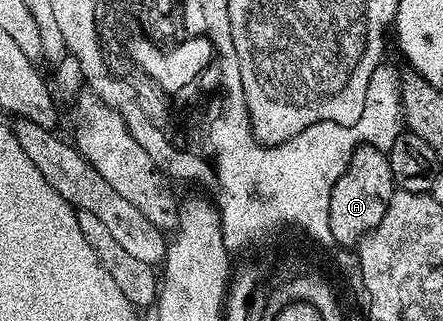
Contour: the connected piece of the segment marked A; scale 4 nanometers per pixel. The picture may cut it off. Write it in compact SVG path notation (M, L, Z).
M360 144L354 148L352 159L348 163L348 167L344 171L344 175L340 175L340 179L336 179L336 187L332 187L332 195L330 196L330 240L338 247L354 247L362 240L366 234L370 233L379 223L380 219L384 219L384 211L388 211L388 203L392 199L392 195L396 191L394 176L392 175L392 167L390 166L389 156L383 150L376 148L374 145Z

